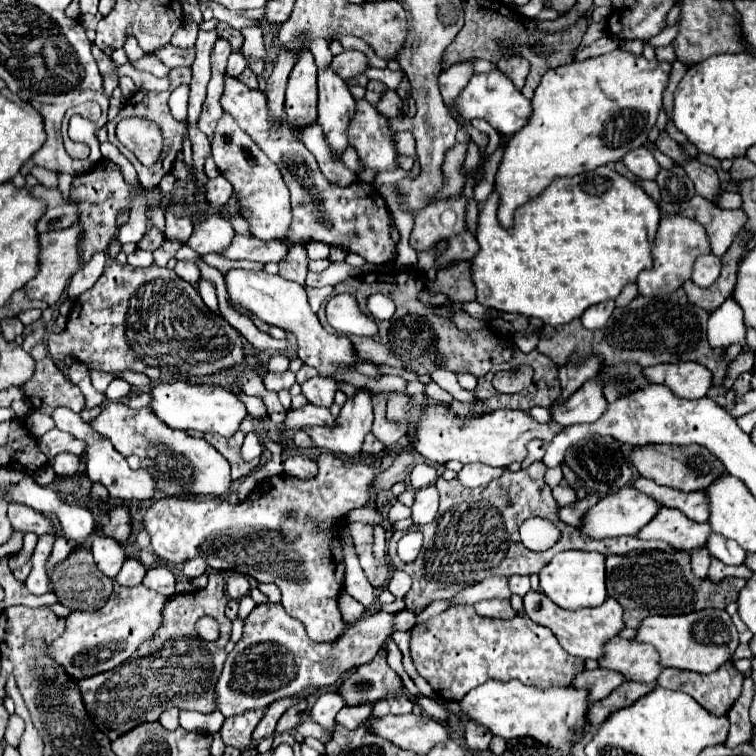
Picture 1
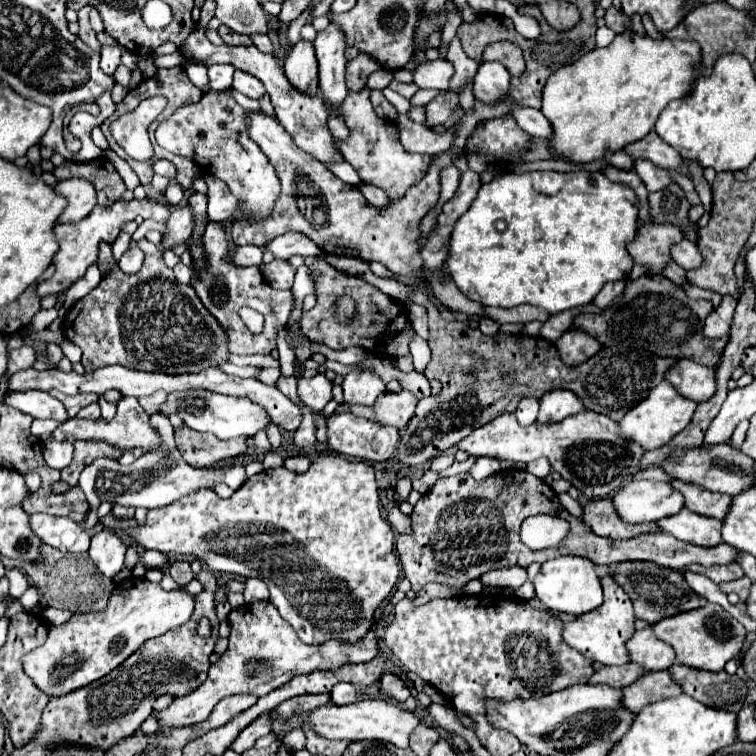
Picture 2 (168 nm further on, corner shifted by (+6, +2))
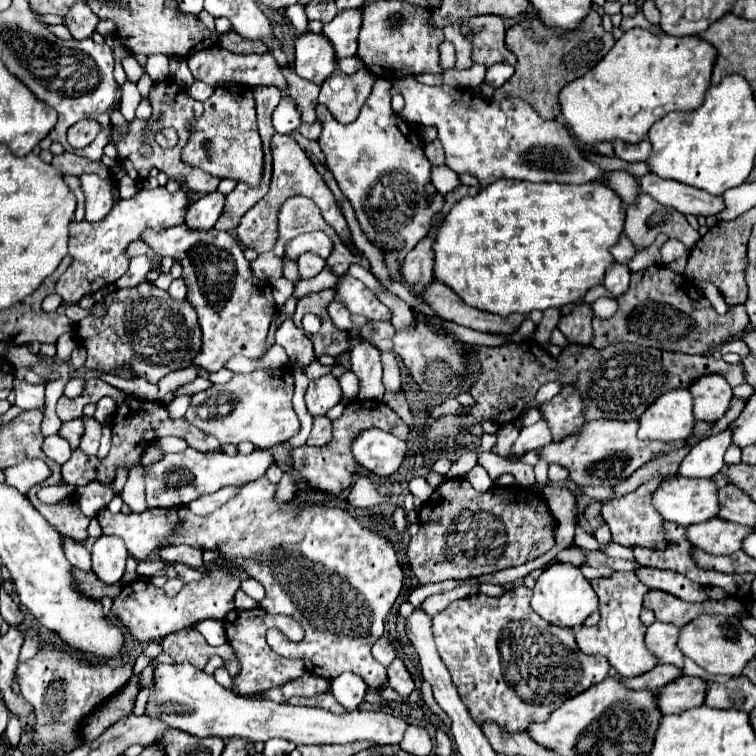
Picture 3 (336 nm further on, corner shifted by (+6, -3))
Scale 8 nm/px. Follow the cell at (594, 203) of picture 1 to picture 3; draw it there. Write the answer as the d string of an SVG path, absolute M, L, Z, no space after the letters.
M498 180L486 188L482 188L476 196L466 196L462 200L458 200L454 204L454 208L448 212L448 216L444 218L444 222L440 224L438 232L436 232L436 240L434 240L434 278L440 280L442 284L448 284L448 288L452 288L464 302L468 302L468 306L478 308L478 310L486 310L492 314L500 314L500 316L508 316L512 312L518 314L528 314L532 310L546 310L546 308L560 308L566 304L574 304L580 302L584 298L584 294L600 284L604 280L604 272L608 270L608 266L612 266L612 254L610 254L610 246L616 244L616 238L622 234L624 228L624 218L626 218L626 210L624 204L620 200L620 196L604 186L604 184L584 184L584 186L566 186L566 184L556 184L556 182L542 182L542 184L528 184L528 182L514 182L514 180Z

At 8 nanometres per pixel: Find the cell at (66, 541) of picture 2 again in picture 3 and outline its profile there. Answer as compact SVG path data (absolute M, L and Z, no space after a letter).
M68 540L64 542L64 552L70 560L70 564L74 568L80 568L84 572L90 572L92 570L92 560L90 560L90 552L86 550L84 544L76 544L76 540Z

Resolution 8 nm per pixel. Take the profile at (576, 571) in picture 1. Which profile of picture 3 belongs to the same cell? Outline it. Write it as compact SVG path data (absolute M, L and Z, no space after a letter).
M558 562L546 568L536 580L532 608L550 624L556 624L560 628L576 628L582 626L584 620L598 608L598 600L596 600L596 592L592 590L590 582L582 576L578 566Z

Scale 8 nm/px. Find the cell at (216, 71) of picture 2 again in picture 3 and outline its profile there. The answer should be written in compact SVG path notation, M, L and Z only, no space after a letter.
M194 82L192 86L186 88L186 94L190 98L194 98L194 100L200 100L200 102L208 100L208 96L212 96L212 92L214 92L214 88L208 86L208 84L204 84L204 82Z

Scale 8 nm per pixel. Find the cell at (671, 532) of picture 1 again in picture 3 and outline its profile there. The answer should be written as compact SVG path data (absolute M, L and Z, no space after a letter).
M710 520L704 524L692 524L686 528L688 540L708 552L708 554L732 554L736 550L742 548L742 540L752 534L750 526L742 526L742 524L734 524L728 520Z

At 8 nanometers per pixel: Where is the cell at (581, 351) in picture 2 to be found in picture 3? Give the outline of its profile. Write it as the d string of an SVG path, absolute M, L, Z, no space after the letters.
M578 304L570 314L560 318L560 332L572 342L580 346L588 346L592 340L592 306L590 304Z

